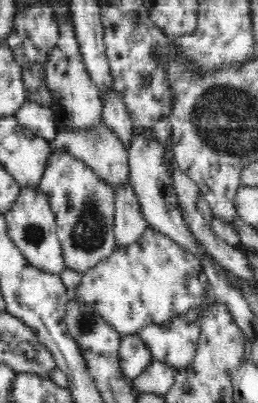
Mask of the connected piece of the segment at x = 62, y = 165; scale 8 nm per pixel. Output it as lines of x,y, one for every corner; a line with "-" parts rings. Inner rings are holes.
53,152
38,185
56,216
57,238
60,240
65,267
85,275
108,259
115,247
114,189
103,183
85,161
66,152

